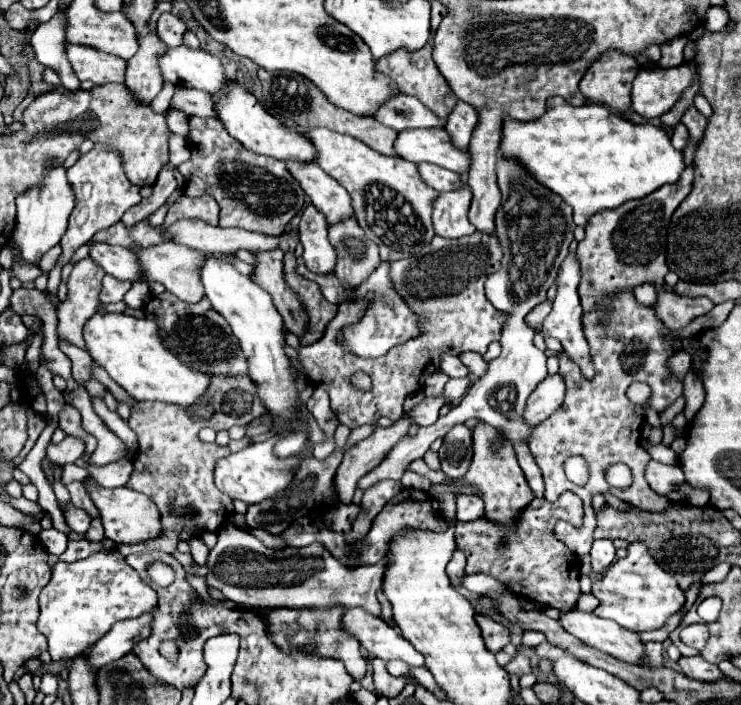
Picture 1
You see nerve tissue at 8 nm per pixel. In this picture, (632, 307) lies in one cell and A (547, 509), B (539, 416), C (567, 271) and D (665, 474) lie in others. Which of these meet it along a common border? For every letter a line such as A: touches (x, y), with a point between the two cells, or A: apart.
A: touches (568, 522)
B: touches (563, 398)
C: touches (589, 351)
D: touches (648, 483)

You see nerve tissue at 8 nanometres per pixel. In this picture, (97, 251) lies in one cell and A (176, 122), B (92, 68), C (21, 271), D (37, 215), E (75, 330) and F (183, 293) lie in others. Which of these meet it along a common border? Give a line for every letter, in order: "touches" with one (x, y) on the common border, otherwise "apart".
A: apart
B: apart
C: apart
D: apart
E: touches (97, 264)
F: touches (136, 262)

